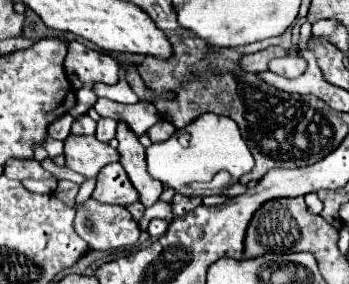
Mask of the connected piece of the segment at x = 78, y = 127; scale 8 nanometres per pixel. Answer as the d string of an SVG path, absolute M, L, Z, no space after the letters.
M81 115L73 121L71 135L95 135L95 121L89 115Z

